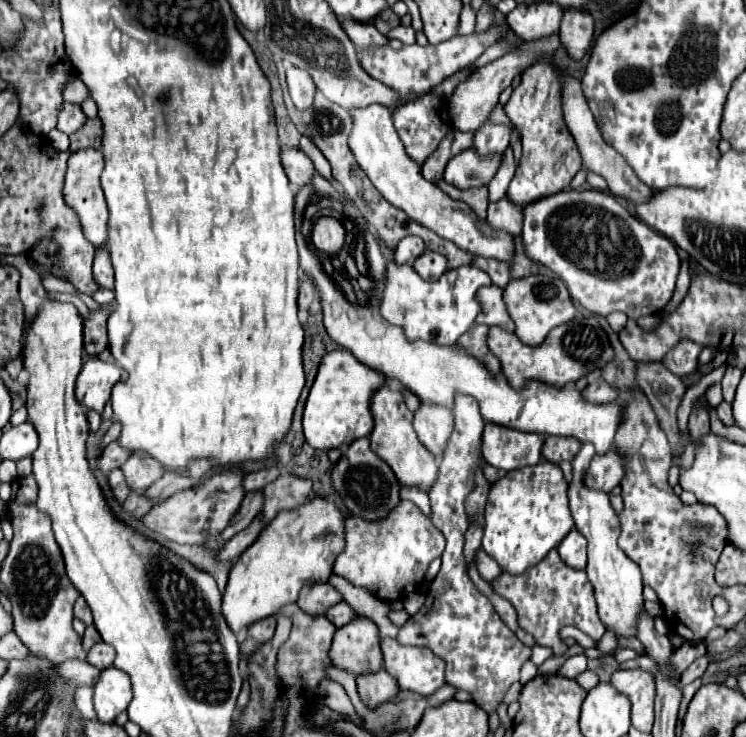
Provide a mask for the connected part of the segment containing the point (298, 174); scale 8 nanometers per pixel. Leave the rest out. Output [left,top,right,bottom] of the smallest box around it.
[281,147,315,187]

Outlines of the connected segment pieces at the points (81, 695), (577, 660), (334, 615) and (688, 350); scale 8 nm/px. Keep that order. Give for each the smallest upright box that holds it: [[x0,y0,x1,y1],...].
[[75,685,97,719],[559,655,587,679],[325,601,355,627],[663,339,701,377]]

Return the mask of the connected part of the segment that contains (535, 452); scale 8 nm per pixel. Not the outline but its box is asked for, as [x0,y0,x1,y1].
[483,423,545,471]

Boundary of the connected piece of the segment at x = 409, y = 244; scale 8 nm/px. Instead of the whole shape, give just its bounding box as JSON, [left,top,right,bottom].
[393,237,425,265]

